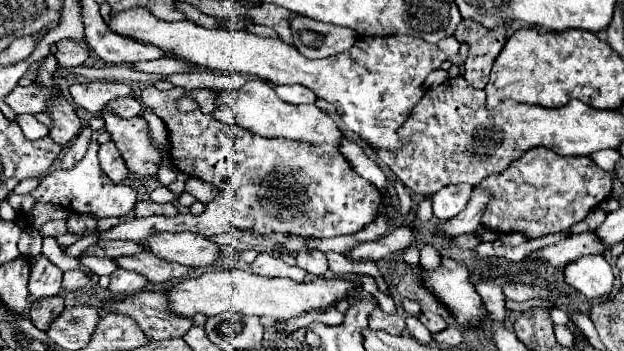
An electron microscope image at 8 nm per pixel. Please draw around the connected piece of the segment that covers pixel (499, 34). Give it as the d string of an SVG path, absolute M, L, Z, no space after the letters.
M461 20L455 30L455 38L469 46L469 54L465 60L465 74L463 78L473 88L485 88L489 82L489 72L493 60L501 52L507 42L507 30L513 26L511 20L503 20L497 28L489 30L475 20Z

